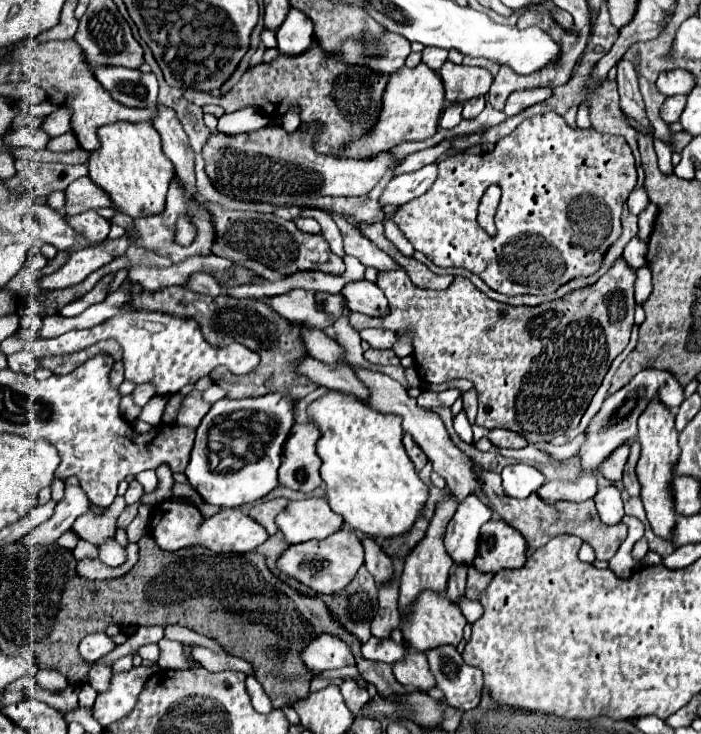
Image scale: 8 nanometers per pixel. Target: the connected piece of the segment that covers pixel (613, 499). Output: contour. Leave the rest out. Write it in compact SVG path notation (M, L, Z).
M606 486L601 488L595 494L595 504L597 504L597 512L603 520L603 524L617 524L623 518L623 504L621 504L621 492L615 486Z

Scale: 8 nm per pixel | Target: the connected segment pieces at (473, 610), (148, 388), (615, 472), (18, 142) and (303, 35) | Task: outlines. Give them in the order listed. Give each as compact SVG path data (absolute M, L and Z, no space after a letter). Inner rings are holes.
M467 598L459 600L459 608L461 608L461 612L465 614L465 618L467 618L471 624L473 624L481 614L483 614L481 604L479 604L479 602L469 602Z
M143 384L137 386L131 396L135 404L143 407L152 397L156 396L156 390L151 384Z
M633 440L631 442L623 442L621 446L617 446L601 464L601 474L609 480L621 480L621 474L623 474L623 468L625 468L625 462L629 458L629 448L631 448Z
M19 126L15 132L5 136L5 142L9 142L9 146L29 146L33 150L45 148L47 140L49 136L41 128L33 128L33 126Z
M291 8L277 30L277 48L283 54L301 54L313 44L313 22L297 8Z

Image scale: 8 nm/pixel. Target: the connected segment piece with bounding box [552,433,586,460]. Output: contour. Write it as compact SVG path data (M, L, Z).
M583 433L562 446L552 446L552 456L555 458L556 456L561 456L560 460L576 456L578 454L580 446L583 444L585 439L585 433Z

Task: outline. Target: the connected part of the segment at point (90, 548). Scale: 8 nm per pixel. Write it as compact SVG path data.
M80 538L78 543L73 550L73 554L77 561L85 558L96 559L99 558L98 548L94 544Z

